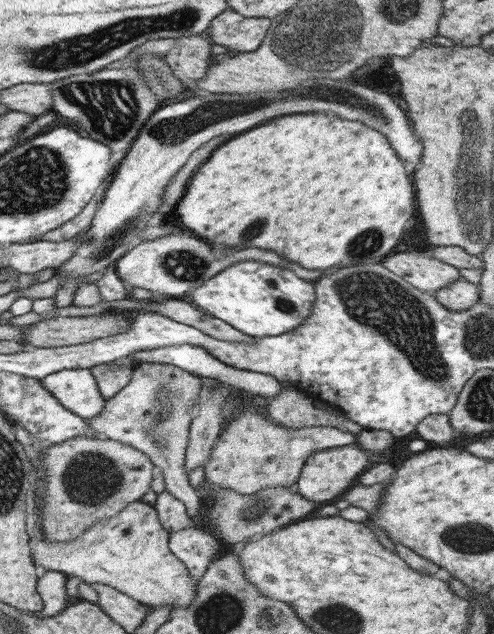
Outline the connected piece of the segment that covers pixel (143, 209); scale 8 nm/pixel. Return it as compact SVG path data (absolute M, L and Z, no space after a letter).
M308 79L290 90L278 93L256 92L254 96L210 93L162 106L146 121L125 160L119 166L111 187L103 198L102 206L98 209L92 226L86 233L92 240L86 241L75 255L72 255L72 258L56 268L55 274L47 281L20 290L20 295L29 297L32 301L42 300L42 298L55 299L61 287L61 280L56 275L59 271L61 276L81 278L81 283L75 292L74 305L92 307L104 303L98 284L87 281L87 276L100 272L104 268L110 268L113 263L141 243L140 235L149 226L150 216L160 213L168 183L190 161L192 153L217 136L250 130L270 118L302 112L318 112L318 110L334 112L344 120L362 122L368 128L386 136L388 144L392 146L392 150L396 150L398 158L402 160L406 174L418 170L422 145L414 134L409 119L388 94L380 94L356 84L350 84L350 92L342 88L336 90L328 82L330 79Z

